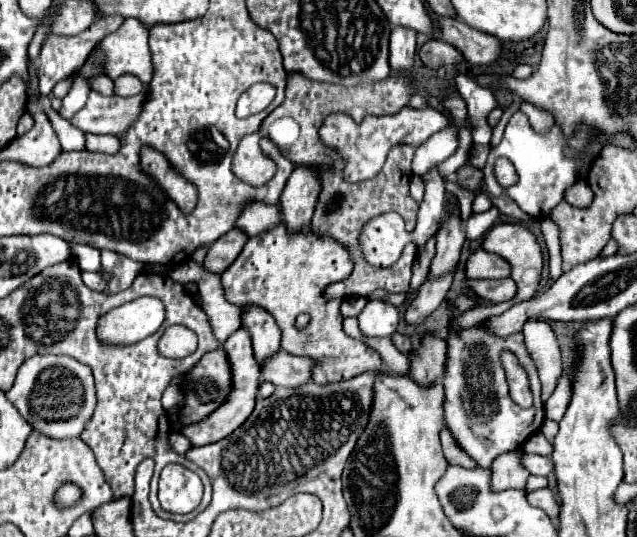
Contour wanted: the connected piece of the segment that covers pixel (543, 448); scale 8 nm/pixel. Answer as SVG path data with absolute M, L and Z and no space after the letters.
M536 432L528 438L528 442L525 442L522 447L523 451L528 454L540 454L540 456L550 456L554 452L552 444L544 438L542 432Z

